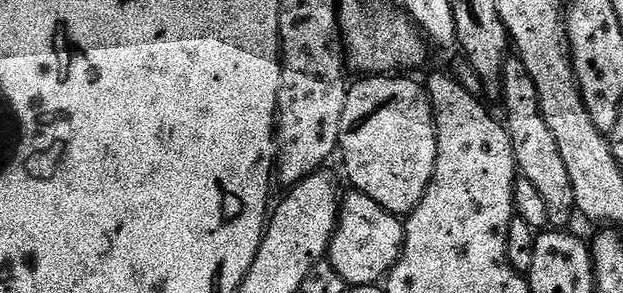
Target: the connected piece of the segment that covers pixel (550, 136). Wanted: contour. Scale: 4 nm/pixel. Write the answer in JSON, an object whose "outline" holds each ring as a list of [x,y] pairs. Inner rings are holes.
{"outline":[[[512,56],[505,61],[502,71],[502,83],[504,82],[504,110],[508,113],[506,117],[506,129],[510,136],[510,144],[512,145],[512,155],[516,158],[516,169],[526,180],[530,180],[530,184],[534,184],[534,188],[538,188],[538,196],[542,196],[542,204],[544,211],[548,217],[548,226],[552,228],[568,228],[572,222],[572,214],[577,213],[576,201],[574,200],[574,184],[570,184],[570,172],[566,172],[566,164],[562,162],[562,152],[558,152],[558,144],[554,144],[554,132],[550,132],[550,128],[546,128],[546,120],[540,111],[540,101],[538,100],[538,88],[534,84],[534,80],[530,80],[530,72],[526,72],[526,64],[522,64],[519,56]]]}

